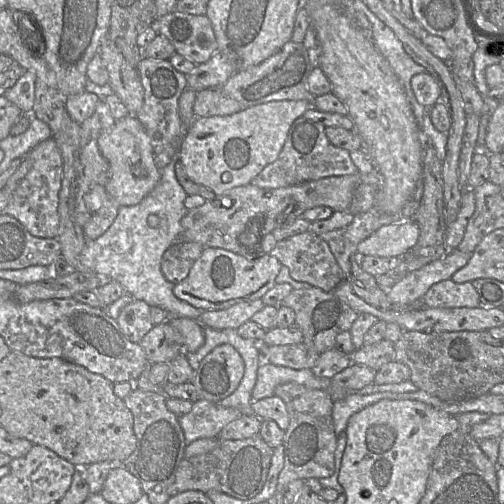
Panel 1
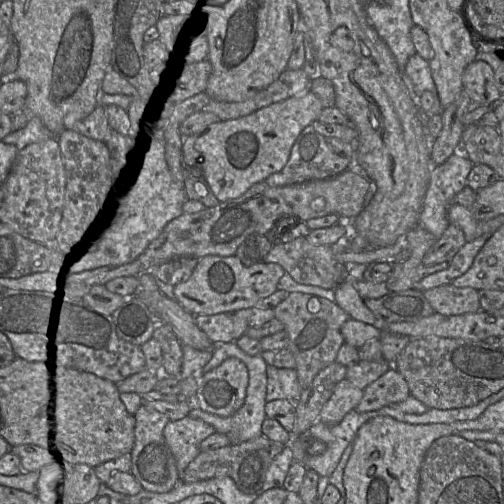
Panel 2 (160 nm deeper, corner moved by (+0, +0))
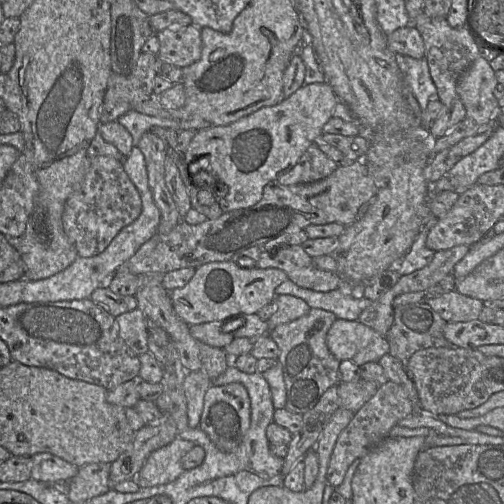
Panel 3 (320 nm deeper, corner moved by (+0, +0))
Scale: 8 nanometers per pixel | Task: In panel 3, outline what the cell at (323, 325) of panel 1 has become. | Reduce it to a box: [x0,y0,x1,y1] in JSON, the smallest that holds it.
[269,308,339,414]

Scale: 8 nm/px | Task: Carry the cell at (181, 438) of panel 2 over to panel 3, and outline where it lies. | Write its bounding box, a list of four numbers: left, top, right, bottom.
[136,437,195,488]

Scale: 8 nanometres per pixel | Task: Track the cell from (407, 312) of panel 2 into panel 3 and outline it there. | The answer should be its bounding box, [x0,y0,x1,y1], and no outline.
[386,302,461,368]

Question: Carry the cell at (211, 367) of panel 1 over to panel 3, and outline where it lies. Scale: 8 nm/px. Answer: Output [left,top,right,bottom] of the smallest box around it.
[199,383,250,452]

